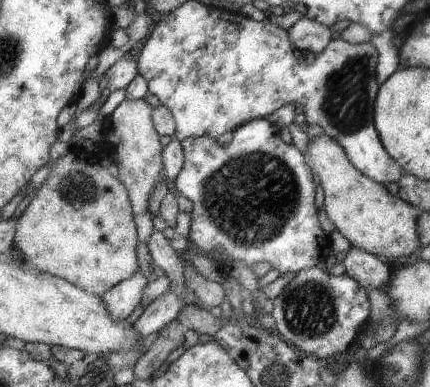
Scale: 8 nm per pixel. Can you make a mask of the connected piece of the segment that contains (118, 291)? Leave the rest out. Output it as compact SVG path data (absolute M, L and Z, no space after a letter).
M139 271L133 277L118 283L103 297L109 306L109 311L115 318L127 318L143 303L143 294L149 285L149 278Z

